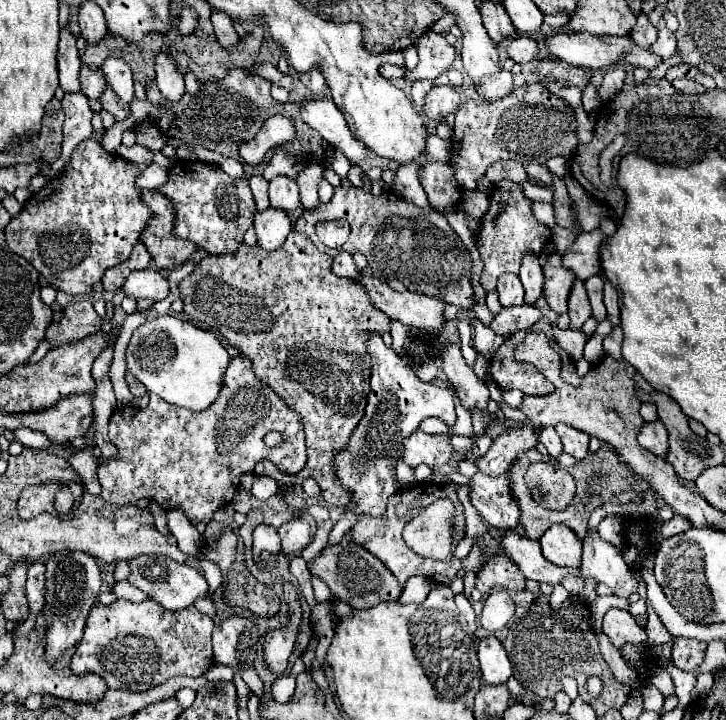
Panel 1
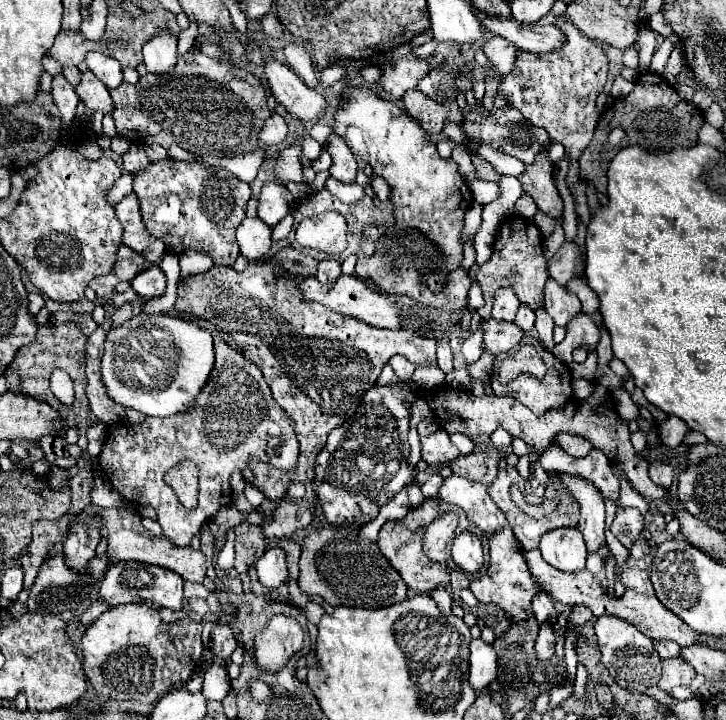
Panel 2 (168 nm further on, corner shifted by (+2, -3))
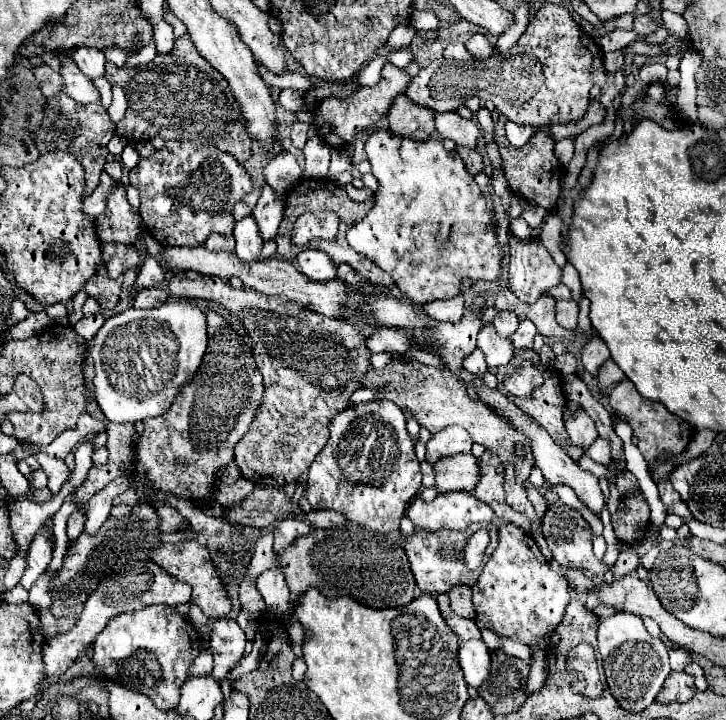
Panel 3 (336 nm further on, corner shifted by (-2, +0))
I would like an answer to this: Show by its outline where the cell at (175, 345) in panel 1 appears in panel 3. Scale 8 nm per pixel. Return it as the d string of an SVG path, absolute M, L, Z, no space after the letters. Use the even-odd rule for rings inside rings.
M166 302L152 310L136 310L128 308L116 316L110 316L104 326L98 330L94 340L90 342L90 354L94 358L96 376L96 400L106 420L110 422L136 422L154 418L158 414L166 414L170 410L176 394L194 378L196 370L202 364L202 358L208 348L206 334L206 316L196 308L196 304L182 302Z

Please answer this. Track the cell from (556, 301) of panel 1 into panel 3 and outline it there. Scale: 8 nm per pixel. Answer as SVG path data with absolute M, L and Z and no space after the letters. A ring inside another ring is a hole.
M556 300L556 320L566 330L574 330L578 324L578 302L576 300Z

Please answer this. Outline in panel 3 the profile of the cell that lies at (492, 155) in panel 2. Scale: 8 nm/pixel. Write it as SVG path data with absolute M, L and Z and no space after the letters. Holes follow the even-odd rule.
M458 112L436 114L436 130L442 138L454 140L458 146L478 148L478 124L474 120L462 118Z

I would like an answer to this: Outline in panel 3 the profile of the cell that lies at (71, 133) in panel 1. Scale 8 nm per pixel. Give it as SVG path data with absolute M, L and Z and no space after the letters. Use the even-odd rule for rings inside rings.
M42 64L42 66L34 68L34 76L40 82L40 88L42 88L42 92L44 92L46 98L58 96L58 94L64 92L62 90L62 76L58 72L54 72L50 66Z

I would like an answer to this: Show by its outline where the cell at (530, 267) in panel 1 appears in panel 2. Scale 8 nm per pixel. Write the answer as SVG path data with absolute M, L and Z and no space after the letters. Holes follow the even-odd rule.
M520 307L518 309L518 315L514 319L514 323L524 331L524 333L530 333L534 329L534 311L532 309L526 309L526 307Z

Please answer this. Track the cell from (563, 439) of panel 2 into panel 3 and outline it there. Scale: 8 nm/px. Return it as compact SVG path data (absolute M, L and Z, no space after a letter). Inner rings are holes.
M578 410L574 414L574 418L566 420L566 432L570 436L570 440L574 442L574 446L582 448L584 452L596 442L598 438L598 432L596 432L596 426L594 422L590 420L590 416L584 412L584 410Z

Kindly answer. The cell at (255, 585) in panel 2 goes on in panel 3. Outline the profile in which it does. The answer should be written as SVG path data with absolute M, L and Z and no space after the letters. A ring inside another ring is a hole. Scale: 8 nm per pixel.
M286 518L276 524L274 528L274 552L286 550L286 546L292 546L300 536L310 532L310 524L306 520L292 520Z

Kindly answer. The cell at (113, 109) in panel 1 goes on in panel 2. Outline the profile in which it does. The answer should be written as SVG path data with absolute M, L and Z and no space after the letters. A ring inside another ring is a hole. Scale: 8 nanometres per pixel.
M82 71L80 83L74 87L80 101L92 109L92 111L102 111L102 113L112 113L112 97L102 81L94 77L90 71Z

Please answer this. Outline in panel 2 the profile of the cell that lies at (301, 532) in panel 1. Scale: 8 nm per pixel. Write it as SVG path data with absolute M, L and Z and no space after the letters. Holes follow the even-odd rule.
M274 547L266 549L266 553L256 561L256 571L258 571L260 583L268 589L278 589L288 577L286 559Z

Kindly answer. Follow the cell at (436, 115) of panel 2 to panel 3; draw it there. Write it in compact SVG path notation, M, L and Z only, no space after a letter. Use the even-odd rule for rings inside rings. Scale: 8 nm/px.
M398 94L398 98L394 98L394 104L388 112L390 132L414 140L428 140L436 132L434 114L436 114L434 110L426 110L426 106L410 102L406 94Z

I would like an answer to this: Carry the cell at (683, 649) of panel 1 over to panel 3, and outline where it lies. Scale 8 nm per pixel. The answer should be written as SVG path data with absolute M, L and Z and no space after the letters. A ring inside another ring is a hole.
M670 672L666 678L662 690L658 692L656 700L658 702L688 702L696 692L694 686L694 676L682 672Z

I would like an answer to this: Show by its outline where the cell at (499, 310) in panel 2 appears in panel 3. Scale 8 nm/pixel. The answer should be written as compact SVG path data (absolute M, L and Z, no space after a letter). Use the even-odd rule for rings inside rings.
M502 310L502 312L498 312L496 314L496 318L492 320L492 324L496 326L496 332L500 334L500 336L512 336L516 330L518 330L518 316L514 316L514 312L512 310Z

